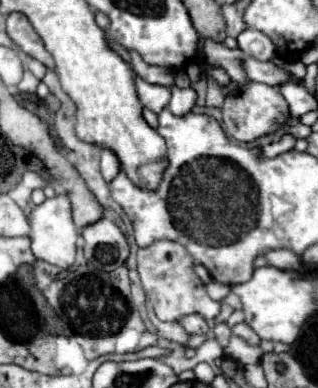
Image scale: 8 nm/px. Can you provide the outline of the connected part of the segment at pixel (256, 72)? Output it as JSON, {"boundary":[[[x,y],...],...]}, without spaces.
{"boundary":[[[243,58],[241,66],[243,66],[247,78],[253,82],[277,86],[277,82],[285,82],[285,78],[289,78],[287,72],[277,70],[277,66],[273,66],[273,62],[259,62],[255,58]]]}

